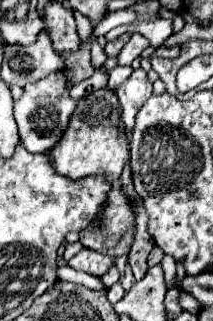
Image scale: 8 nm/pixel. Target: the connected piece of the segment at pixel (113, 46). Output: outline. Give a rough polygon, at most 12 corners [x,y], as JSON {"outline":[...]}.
{"outline":[[121,34],[113,42],[105,44],[107,56],[117,56],[131,34]]}

